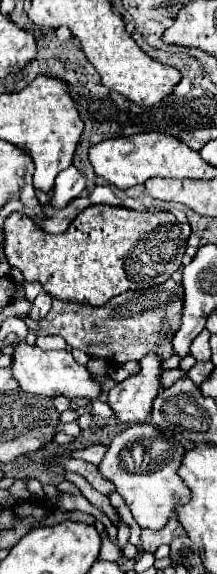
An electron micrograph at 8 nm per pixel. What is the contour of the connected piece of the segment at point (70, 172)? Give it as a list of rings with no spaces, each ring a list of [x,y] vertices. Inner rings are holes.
[[[71,165],[57,175],[55,197],[51,199],[51,205],[63,207],[63,205],[67,205],[69,199],[75,199],[75,197],[83,195],[85,189],[87,189],[87,177],[75,165]]]

